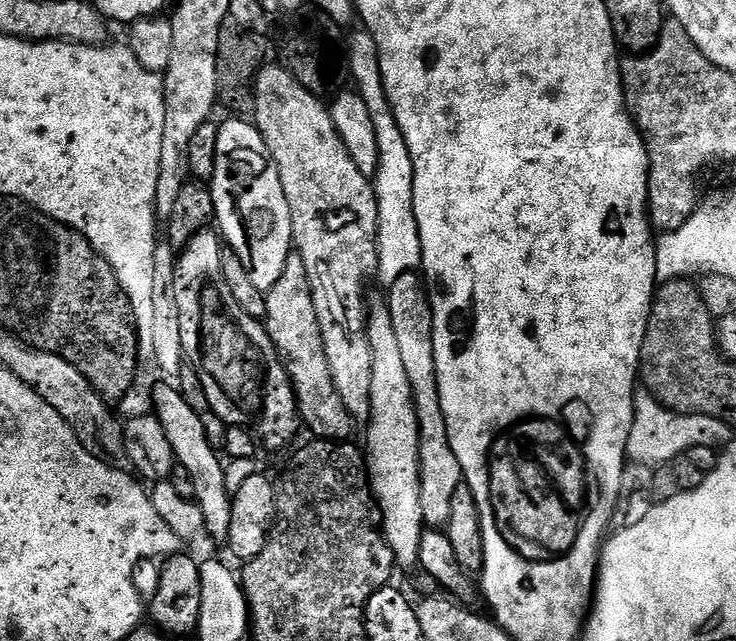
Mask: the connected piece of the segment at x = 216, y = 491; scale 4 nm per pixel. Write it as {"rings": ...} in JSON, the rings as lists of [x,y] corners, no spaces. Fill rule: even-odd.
{"rings":[[[160,384],[156,388],[156,409],[154,409],[154,415],[157,420],[160,421],[160,425],[162,426],[162,430],[166,430],[166,438],[170,438],[170,446],[172,447],[172,452],[176,455],[176,463],[177,465],[180,465],[182,467],[186,468],[186,472],[190,476],[190,480],[194,484],[194,490],[193,490],[193,497],[194,502],[199,506],[201,512],[202,512],[202,518],[204,519],[204,526],[207,532],[207,535],[212,535],[214,539],[220,540],[220,542],[227,541],[228,539],[228,531],[230,530],[230,514],[232,513],[232,502],[230,499],[230,493],[227,490],[226,486],[226,478],[224,477],[224,467],[225,465],[222,463],[221,457],[218,455],[216,457],[216,452],[214,449],[212,449],[212,444],[210,441],[208,441],[208,436],[206,433],[206,427],[205,424],[203,424],[202,421],[200,421],[200,418],[197,414],[195,414],[194,410],[190,408],[190,406],[187,405],[186,398],[183,397],[183,394],[179,387],[173,386],[171,388],[168,384]]]}

